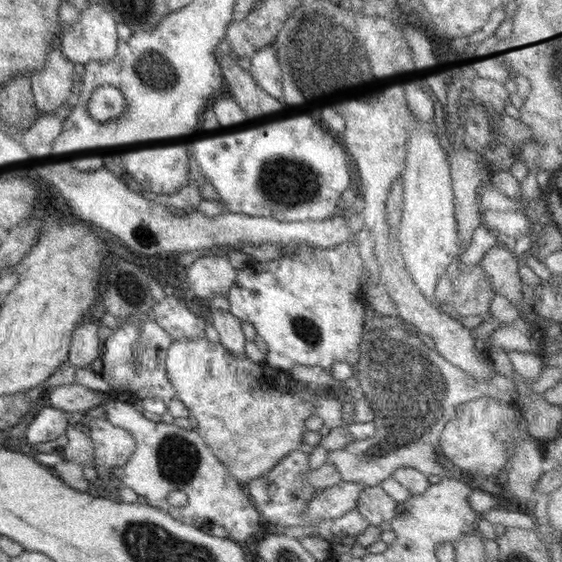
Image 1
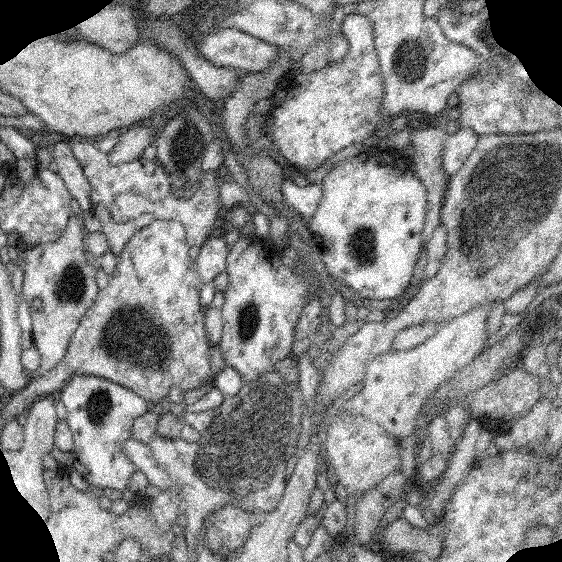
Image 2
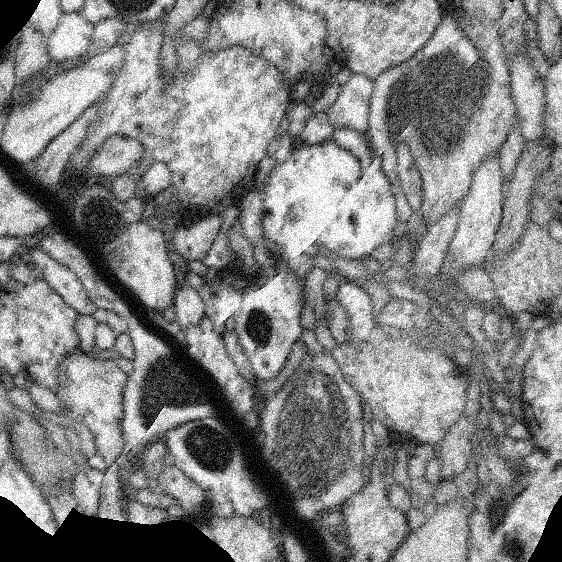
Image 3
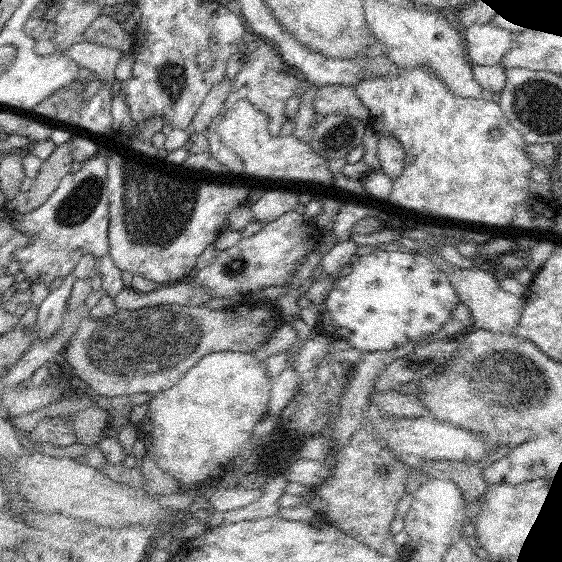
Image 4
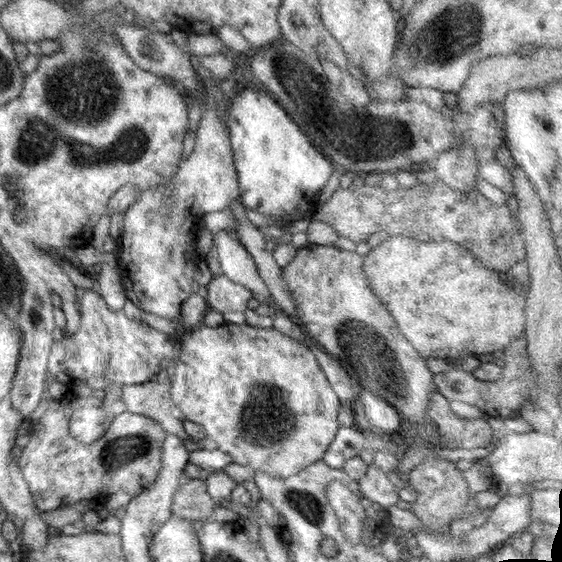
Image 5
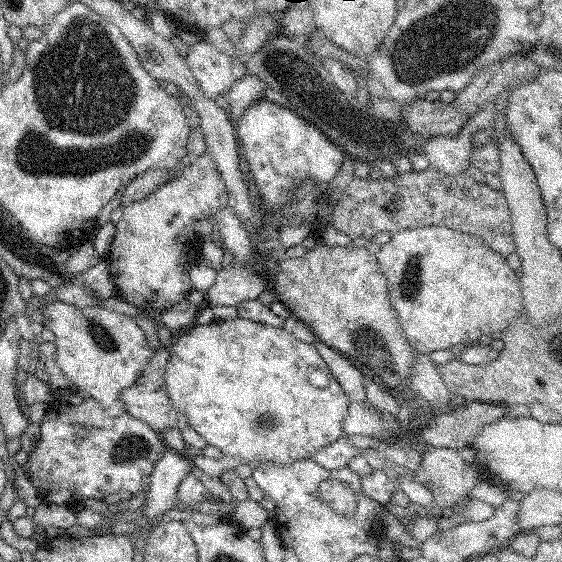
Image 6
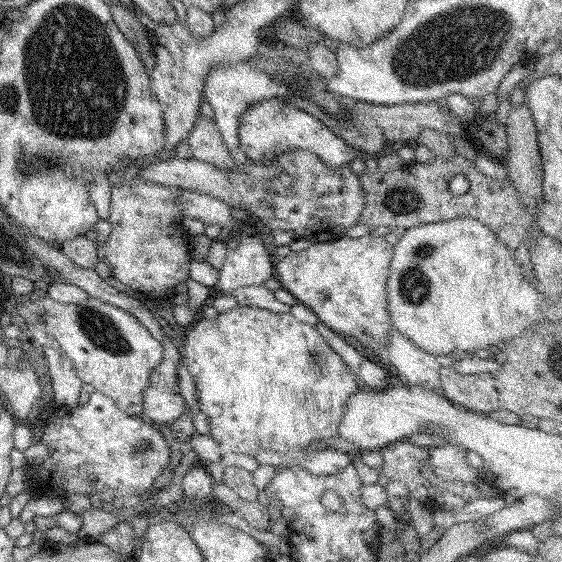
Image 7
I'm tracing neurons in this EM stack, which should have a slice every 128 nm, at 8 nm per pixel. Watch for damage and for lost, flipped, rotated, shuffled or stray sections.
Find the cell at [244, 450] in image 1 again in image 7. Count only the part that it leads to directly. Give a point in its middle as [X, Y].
[258, 375]

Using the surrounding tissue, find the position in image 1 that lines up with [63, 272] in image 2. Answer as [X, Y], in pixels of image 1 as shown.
[162, 458]

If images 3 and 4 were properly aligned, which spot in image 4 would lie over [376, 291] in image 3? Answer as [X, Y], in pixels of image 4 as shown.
[292, 358]

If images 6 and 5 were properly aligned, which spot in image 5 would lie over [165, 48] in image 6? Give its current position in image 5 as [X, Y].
[161, 43]

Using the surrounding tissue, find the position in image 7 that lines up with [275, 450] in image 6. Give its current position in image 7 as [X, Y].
[283, 454]

